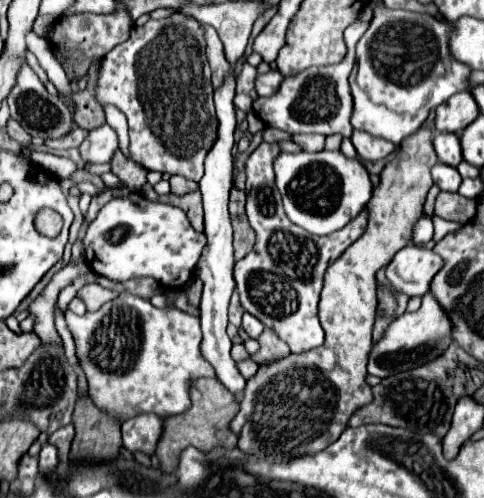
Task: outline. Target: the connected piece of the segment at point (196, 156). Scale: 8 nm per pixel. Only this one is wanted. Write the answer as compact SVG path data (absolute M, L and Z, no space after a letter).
M176 12L174 16L170 18L164 18L164 20L148 20L144 26L138 26L138 28L132 28L130 32L130 38L122 44L118 44L116 48L112 48L102 64L100 64L100 70L98 70L98 88L96 88L96 98L100 100L100 104L114 104L116 108L120 108L126 118L128 118L128 126L130 126L130 160L134 160L136 164L144 166L146 170L156 170L156 172L162 172L162 174L180 174L184 178L190 178L194 182L198 182L204 174L204 158L208 154L208 150L212 148L214 140L216 140L216 114L214 114L214 102L212 102L212 92L214 92L214 86L212 86L212 80L210 80L210 68L208 68L208 60L204 60L204 34L200 32L200 24L194 20L194 18L188 18L180 12Z

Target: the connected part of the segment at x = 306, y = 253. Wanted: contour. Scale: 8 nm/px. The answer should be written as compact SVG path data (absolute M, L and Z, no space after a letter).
M262 142L246 160L246 214L256 232L256 244L252 252L236 262L234 280L242 308L272 328L292 352L300 354L322 344L324 330L318 320L318 300L324 272L364 232L366 210L346 228L328 236L316 236L292 224L284 214L282 198L274 184L272 160L278 152L278 144Z

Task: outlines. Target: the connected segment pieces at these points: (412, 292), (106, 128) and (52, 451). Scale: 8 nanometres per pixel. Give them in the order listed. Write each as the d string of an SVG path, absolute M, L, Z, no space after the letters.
M406 246L392 258L384 274L392 290L412 298L428 294L430 282L440 268L442 260L440 256L436 256L434 250L426 250L420 246Z
M102 124L88 132L88 138L80 144L80 154L86 162L110 162L114 152L118 150L118 134L110 124Z
M44 444L40 450L40 474L54 474L58 464L58 448L54 444Z

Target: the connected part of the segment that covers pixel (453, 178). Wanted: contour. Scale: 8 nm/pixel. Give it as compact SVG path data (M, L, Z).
M440 162L432 168L432 178L434 178L434 184L440 186L440 190L448 190L448 192L458 192L462 182L462 176L456 168L448 168L446 164L440 164Z

